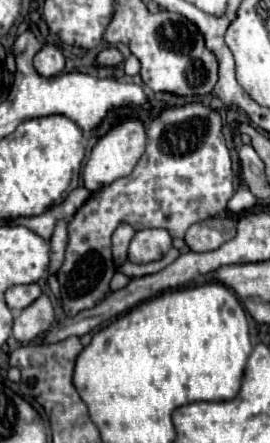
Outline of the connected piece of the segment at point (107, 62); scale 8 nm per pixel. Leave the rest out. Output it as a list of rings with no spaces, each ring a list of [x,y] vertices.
[[[107,47],[97,55],[97,63],[105,65],[105,67],[115,67],[121,61],[123,61],[123,55],[121,55],[121,51],[117,47]]]

